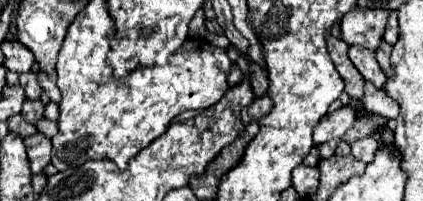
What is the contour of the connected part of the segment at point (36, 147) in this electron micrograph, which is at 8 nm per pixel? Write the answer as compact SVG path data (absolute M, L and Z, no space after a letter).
M41 132L25 138L25 146L27 146L27 156L31 162L31 172L39 174L45 170L45 166L51 162L51 150L53 144L47 136L43 136Z

